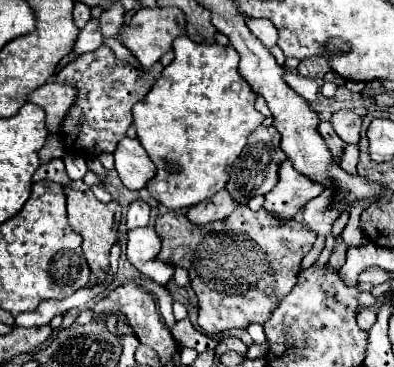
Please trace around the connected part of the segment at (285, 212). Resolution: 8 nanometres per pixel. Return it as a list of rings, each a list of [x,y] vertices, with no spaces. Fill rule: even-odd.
[[[289,160],[279,166],[279,182],[265,196],[263,208],[277,218],[293,218],[311,198],[325,190],[323,184],[297,172]]]

